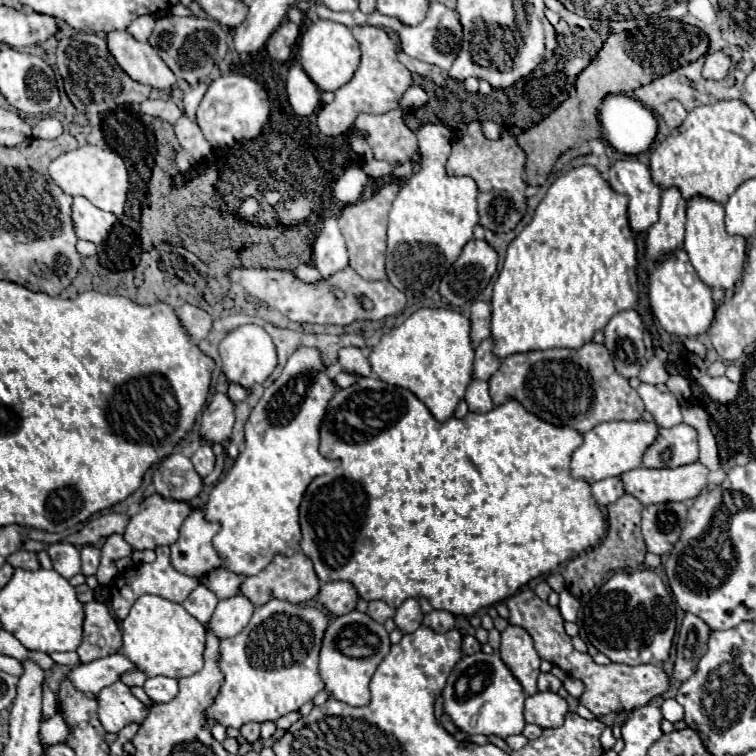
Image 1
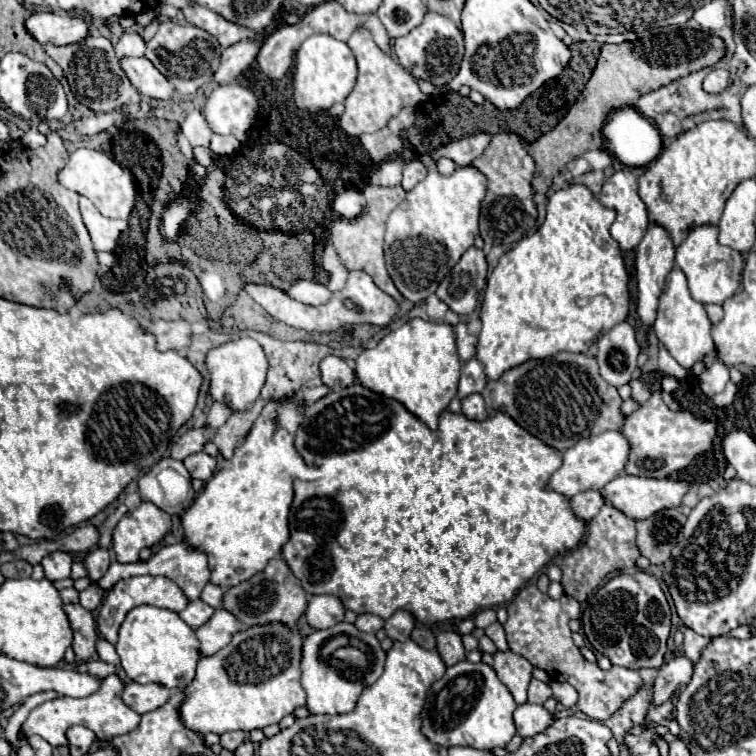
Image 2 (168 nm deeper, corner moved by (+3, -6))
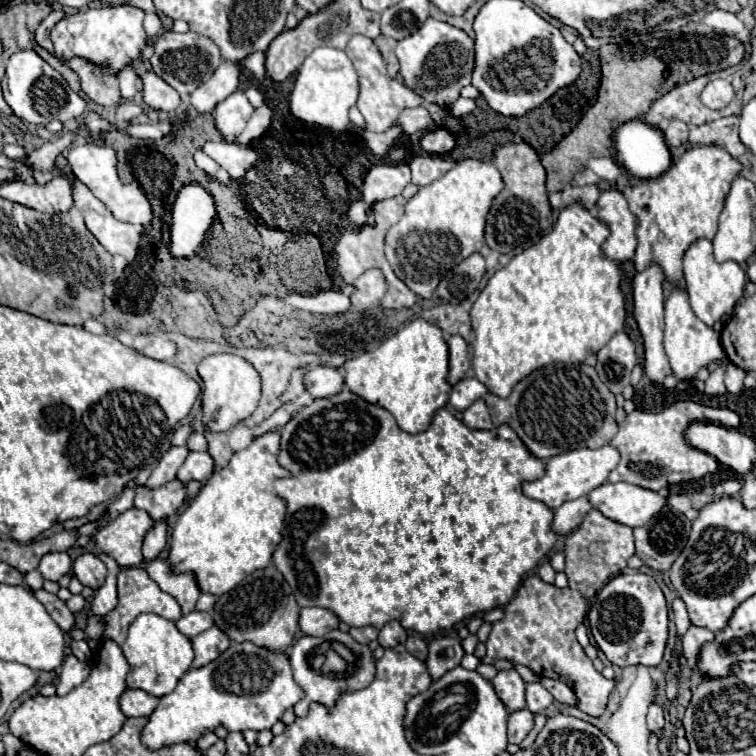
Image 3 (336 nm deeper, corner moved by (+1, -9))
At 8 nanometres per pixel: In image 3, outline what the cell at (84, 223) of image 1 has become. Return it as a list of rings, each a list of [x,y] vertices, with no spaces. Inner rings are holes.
[[[77,179],[73,185],[73,201],[79,207],[87,229],[111,255],[121,255],[129,261],[135,259],[143,231],[141,225],[129,225],[117,221],[103,207],[103,203],[99,203],[99,199]]]

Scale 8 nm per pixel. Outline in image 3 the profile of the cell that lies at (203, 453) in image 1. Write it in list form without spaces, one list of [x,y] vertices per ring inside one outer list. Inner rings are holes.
[[[191,451],[185,459],[183,467],[177,473],[177,479],[183,479],[183,483],[189,483],[191,479],[197,479],[199,483],[205,483],[213,473],[213,459],[209,453],[197,453]]]

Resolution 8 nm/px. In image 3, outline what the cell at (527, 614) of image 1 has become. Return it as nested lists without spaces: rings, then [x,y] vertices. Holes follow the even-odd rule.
[[[537,575],[527,577],[513,601],[505,605],[505,617],[493,623],[493,631],[487,639],[487,655],[483,663],[493,663],[495,659],[509,659],[527,665],[533,673],[541,677],[559,677],[567,683],[577,699],[579,709],[591,717],[601,717],[607,707],[609,693],[615,689],[615,679],[605,679],[585,655],[583,647],[575,637],[575,629],[583,623],[587,615],[587,601],[569,587],[559,589],[555,585],[543,583]]]

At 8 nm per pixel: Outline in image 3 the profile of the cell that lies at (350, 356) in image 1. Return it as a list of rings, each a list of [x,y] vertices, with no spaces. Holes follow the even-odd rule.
[[[319,365],[305,375],[305,387],[313,397],[333,397],[345,387],[345,377],[335,367]]]

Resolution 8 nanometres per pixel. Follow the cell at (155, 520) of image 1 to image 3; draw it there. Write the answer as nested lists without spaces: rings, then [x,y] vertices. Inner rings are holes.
[[[131,507],[119,519],[107,523],[95,535],[95,551],[111,555],[121,567],[137,567],[143,563],[141,545],[155,521],[147,511]]]

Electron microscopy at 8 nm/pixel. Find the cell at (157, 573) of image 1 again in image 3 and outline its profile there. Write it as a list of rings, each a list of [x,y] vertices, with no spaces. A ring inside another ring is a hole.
[[[125,567],[125,569],[121,569],[121,573],[117,575],[117,601],[119,601],[117,607],[113,611],[109,611],[107,615],[101,617],[103,625],[105,625],[103,639],[111,639],[117,645],[121,645],[125,641],[129,625],[141,613],[157,613],[157,615],[161,615],[161,617],[165,617],[169,621],[177,621],[183,615],[177,599],[171,597],[169,593],[161,591],[157,587],[157,583],[147,577],[147,573],[145,573],[143,567]]]

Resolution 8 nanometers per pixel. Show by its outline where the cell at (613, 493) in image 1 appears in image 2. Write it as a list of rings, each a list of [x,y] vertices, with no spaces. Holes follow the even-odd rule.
[[[587,490],[587,492],[581,492],[581,494],[575,494],[569,498],[569,504],[571,504],[571,510],[573,514],[583,520],[583,522],[589,522],[599,510],[601,506],[605,504],[601,492],[597,490]]]

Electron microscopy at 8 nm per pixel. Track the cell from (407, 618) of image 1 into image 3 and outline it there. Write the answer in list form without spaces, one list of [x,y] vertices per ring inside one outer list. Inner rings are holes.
[[[389,621],[381,631],[379,631],[379,645],[381,647],[395,647],[399,643],[405,643],[407,631],[399,621]]]

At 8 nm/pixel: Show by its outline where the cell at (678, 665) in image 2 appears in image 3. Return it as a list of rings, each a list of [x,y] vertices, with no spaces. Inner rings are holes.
[[[651,703],[649,705],[649,713],[647,713],[647,727],[649,731],[659,731],[663,727],[665,719],[663,719],[663,707],[659,703]]]

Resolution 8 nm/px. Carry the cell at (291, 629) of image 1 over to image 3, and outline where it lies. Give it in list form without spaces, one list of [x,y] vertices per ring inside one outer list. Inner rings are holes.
[[[233,643],[225,653],[203,667],[193,667],[179,681],[173,695],[163,695],[159,707],[151,713],[143,729],[143,743],[149,749],[159,749],[171,743],[195,743],[199,737],[217,729],[225,731],[263,731],[271,729],[285,709],[305,697],[305,691],[295,683],[291,663],[285,653],[259,647],[255,643]]]

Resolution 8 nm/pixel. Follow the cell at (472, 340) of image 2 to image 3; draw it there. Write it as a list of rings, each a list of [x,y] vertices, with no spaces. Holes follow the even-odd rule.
[[[451,335],[447,345],[449,345],[449,383],[455,385],[459,379],[463,379],[469,373],[471,353],[469,353],[469,345],[461,335]]]

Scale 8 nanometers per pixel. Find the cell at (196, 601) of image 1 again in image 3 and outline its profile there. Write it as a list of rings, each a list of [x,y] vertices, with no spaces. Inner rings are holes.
[[[191,611],[189,615],[183,615],[177,621],[177,627],[183,635],[187,635],[189,639],[195,637],[197,633],[213,627],[213,617],[207,611]]]

